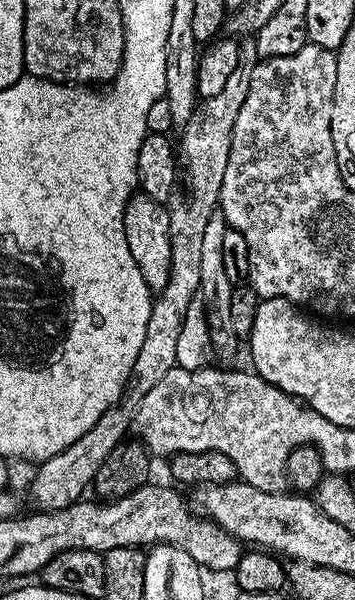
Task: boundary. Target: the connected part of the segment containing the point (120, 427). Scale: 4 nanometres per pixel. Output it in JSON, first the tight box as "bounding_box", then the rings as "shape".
{"bounding_box":[30,38,260,511],"shape":[[[243,38],[239,42],[239,58],[236,70],[227,80],[227,85],[219,94],[201,100],[192,117],[182,128],[182,145],[180,141],[180,157],[188,179],[184,181],[186,189],[186,209],[170,209],[170,242],[172,243],[172,263],[168,283],[153,298],[148,315],[148,328],[144,331],[144,343],[140,343],[140,355],[136,355],[136,363],[132,363],[130,378],[126,380],[120,399],[72,447],[60,451],[60,455],[52,455],[52,459],[41,462],[37,466],[38,474],[30,485],[30,497],[37,508],[42,511],[55,511],[74,504],[83,496],[85,489],[91,488],[96,471],[100,471],[100,463],[108,459],[110,452],[127,440],[131,432],[134,416],[143,401],[144,395],[168,375],[168,371],[176,368],[176,343],[180,340],[180,327],[184,323],[184,315],[188,311],[188,303],[199,292],[200,258],[203,253],[203,236],[208,219],[214,210],[219,208],[220,187],[224,183],[225,168],[228,167],[228,156],[231,151],[232,128],[240,108],[247,99],[248,86],[252,71],[260,58],[253,49],[253,40]]]}

